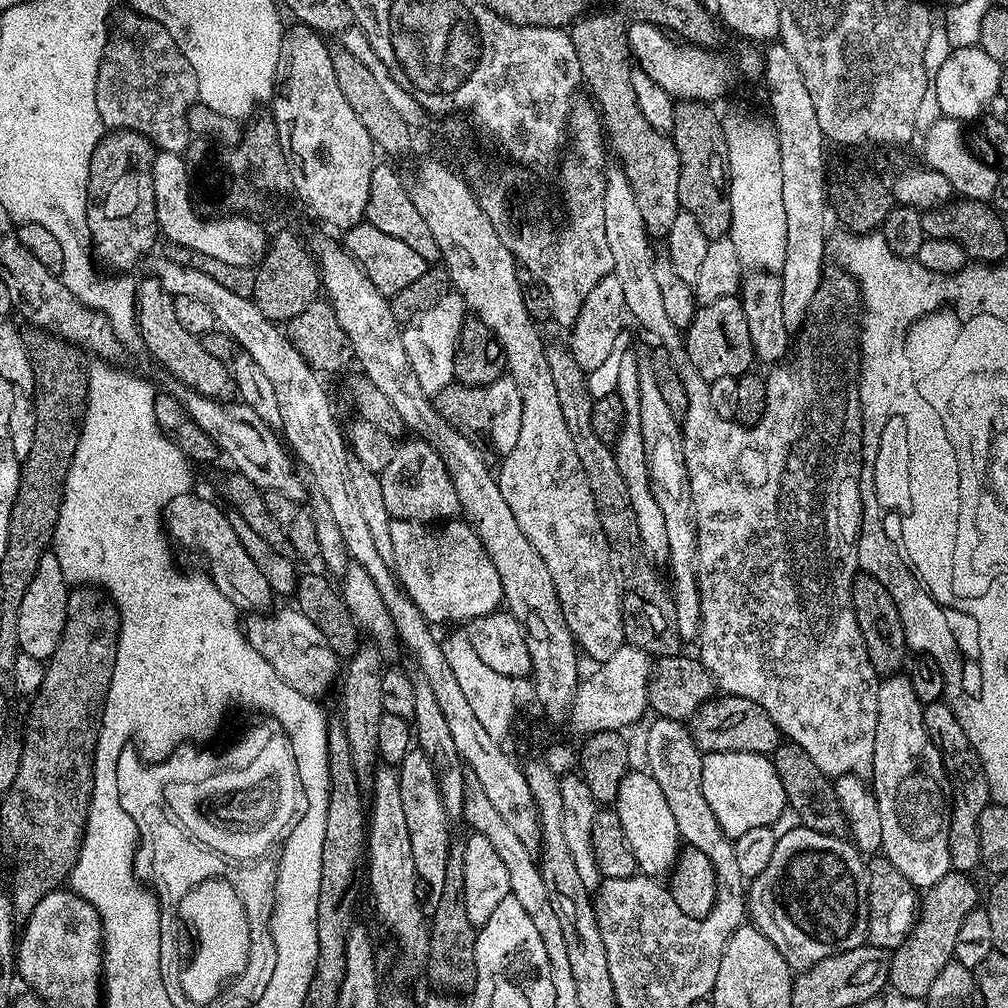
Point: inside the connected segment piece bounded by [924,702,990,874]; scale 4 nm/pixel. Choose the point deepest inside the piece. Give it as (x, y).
(967, 778)

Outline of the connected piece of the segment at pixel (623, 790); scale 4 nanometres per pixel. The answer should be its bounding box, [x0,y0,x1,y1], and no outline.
[614,770,682,877]

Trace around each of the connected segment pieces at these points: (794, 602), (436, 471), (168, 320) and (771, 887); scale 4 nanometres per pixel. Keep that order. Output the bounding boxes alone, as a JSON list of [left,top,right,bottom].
[[604,166,880,777],[378,438,460,521],[135,278,234,402],[746,827,868,973]]

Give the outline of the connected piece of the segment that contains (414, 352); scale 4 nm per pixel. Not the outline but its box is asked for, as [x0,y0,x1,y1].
[402,290,466,398]

